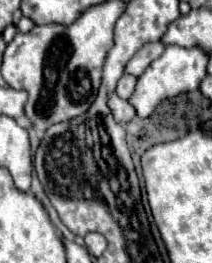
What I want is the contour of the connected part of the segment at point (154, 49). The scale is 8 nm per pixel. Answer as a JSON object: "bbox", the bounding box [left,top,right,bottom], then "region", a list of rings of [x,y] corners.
{"bbox":[124,42,164,78],"region":[[[150,42],[150,44],[146,44],[142,50],[138,50],[132,56],[132,60],[126,64],[124,72],[138,78],[162,52],[164,52],[164,44],[162,42]]]}

